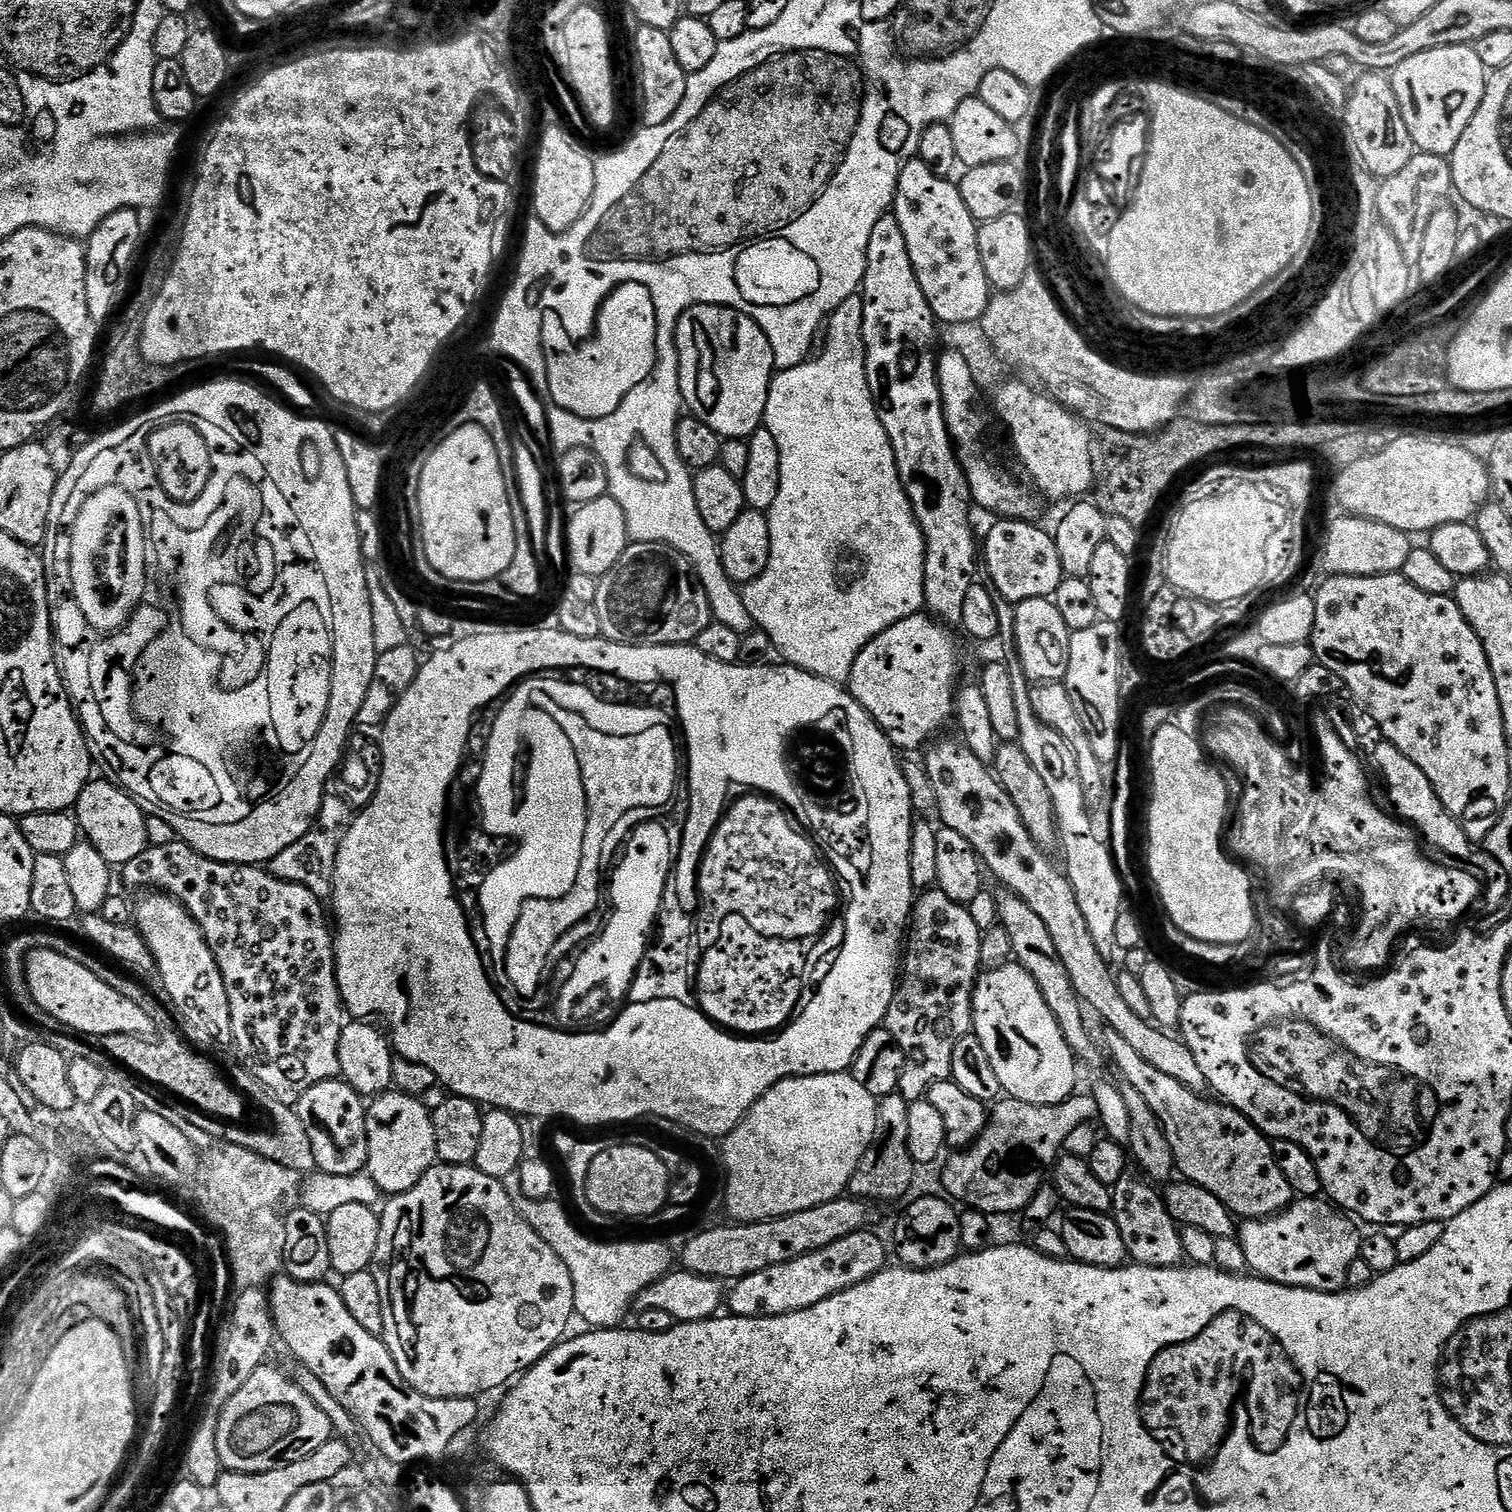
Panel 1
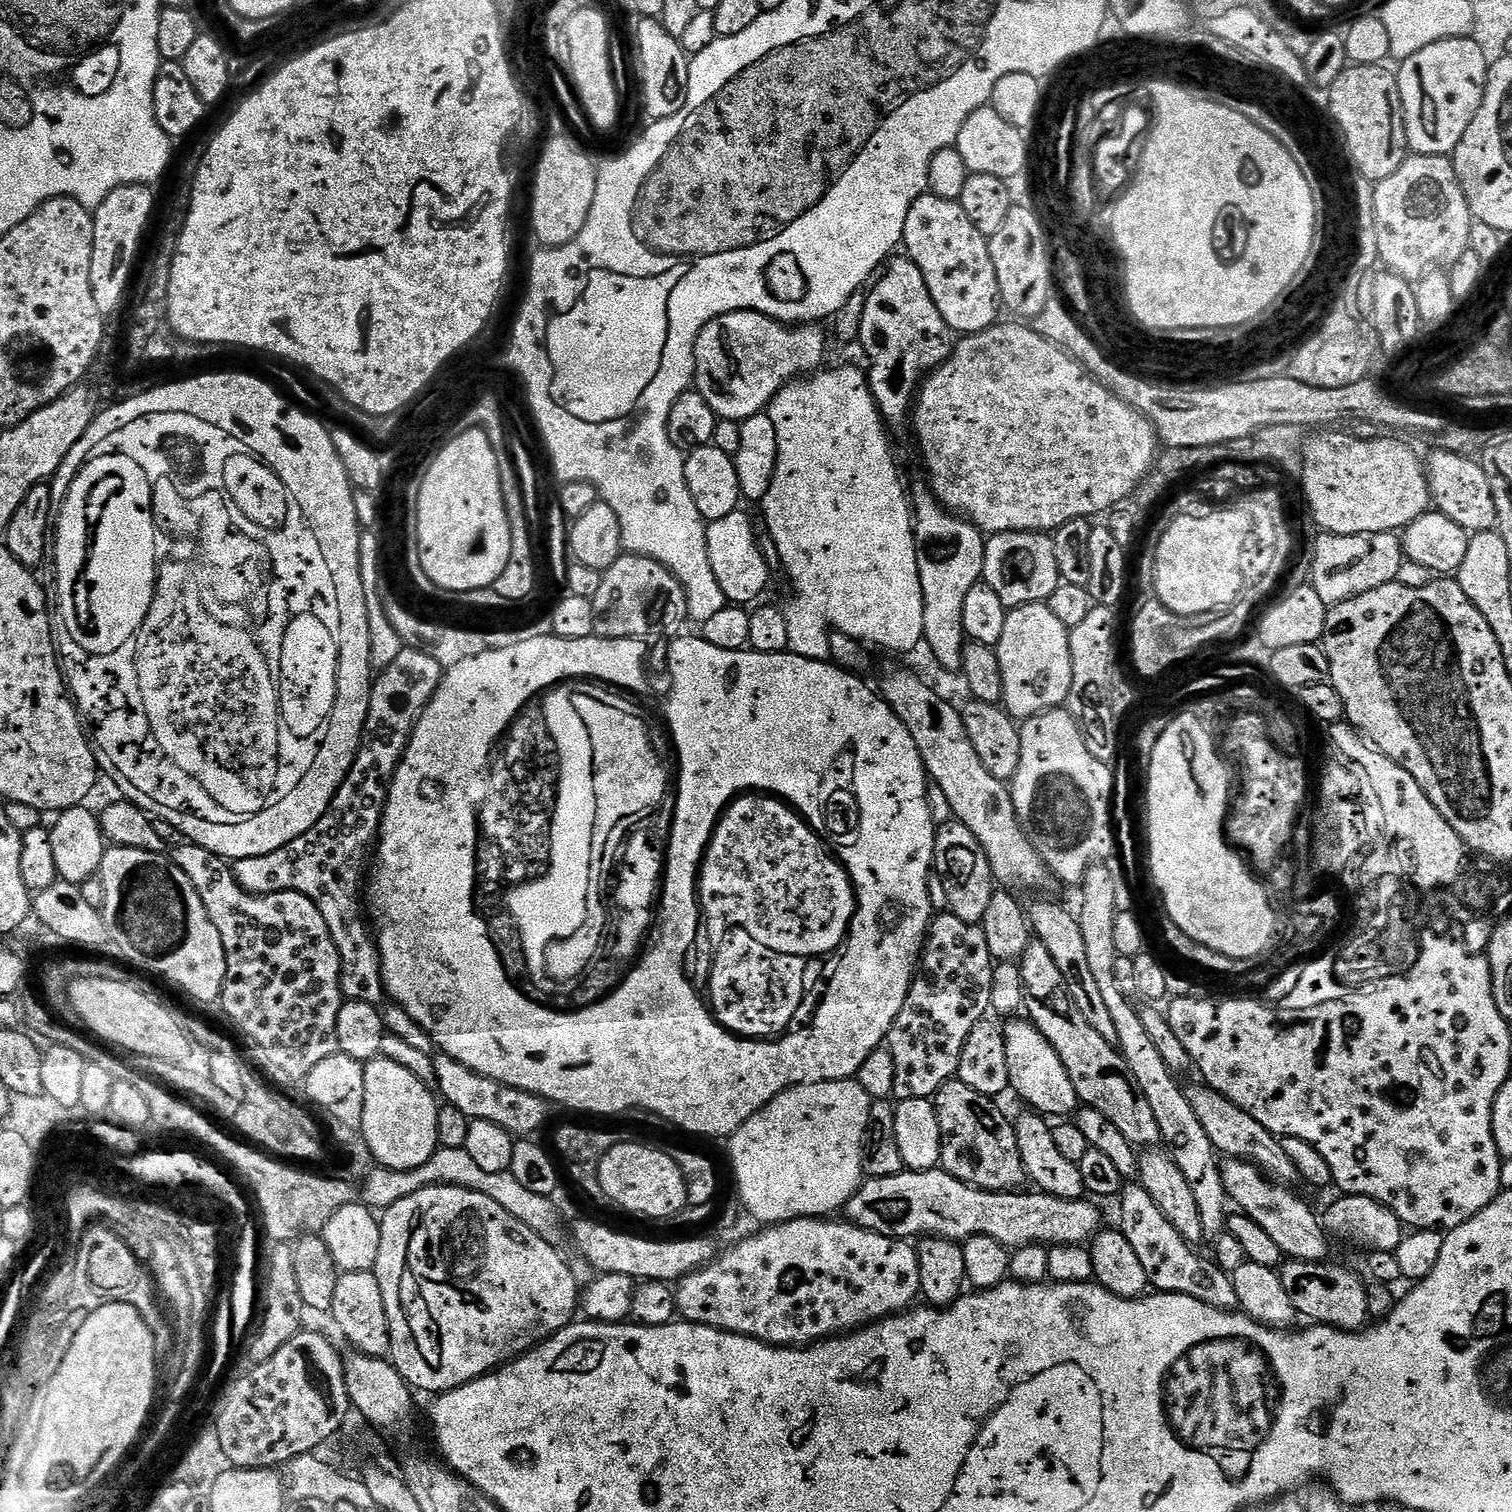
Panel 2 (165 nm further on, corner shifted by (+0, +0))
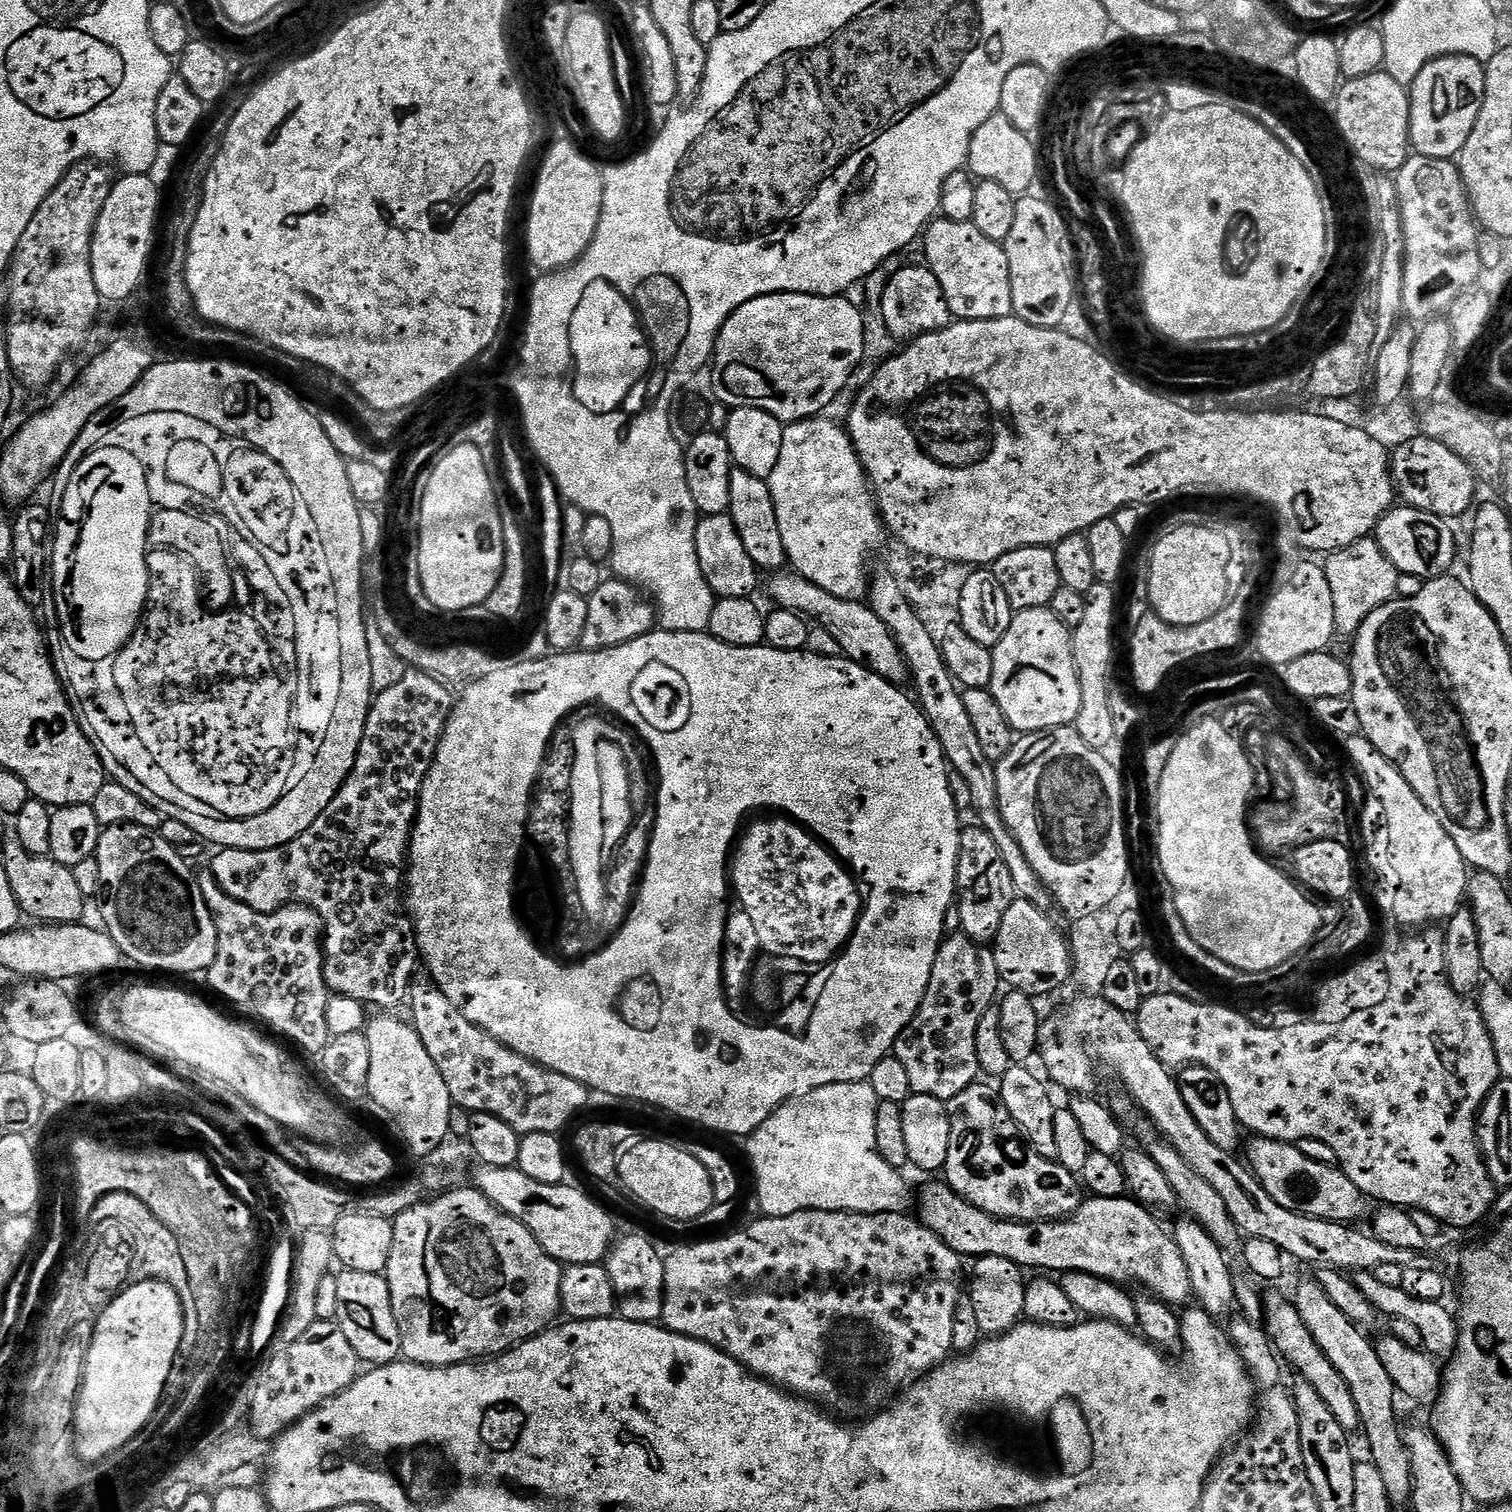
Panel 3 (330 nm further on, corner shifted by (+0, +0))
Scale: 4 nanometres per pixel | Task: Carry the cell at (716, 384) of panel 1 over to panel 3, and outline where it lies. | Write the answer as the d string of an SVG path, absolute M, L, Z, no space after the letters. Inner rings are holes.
M779 292L754 298L734 314L720 328L716 351L712 353L712 392L715 403L733 408L757 408L774 414L785 425L798 420L819 417L830 406L847 379L863 361L863 314L854 308L844 294L839 296L811 296Z

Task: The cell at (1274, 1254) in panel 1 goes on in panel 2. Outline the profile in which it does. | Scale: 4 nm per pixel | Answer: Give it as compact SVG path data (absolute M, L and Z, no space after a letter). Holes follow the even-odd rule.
M1288 1260L1279 1269L1282 1278L1282 1286L1286 1286L1286 1294L1290 1294L1290 1302L1294 1302L1297 1313L1304 1316L1305 1321L1316 1324L1327 1324L1329 1328L1340 1328L1344 1332L1359 1332L1361 1328L1369 1323L1370 1317L1366 1310L1366 1298L1368 1289L1365 1281L1360 1281L1356 1272L1351 1272L1344 1264L1332 1264L1333 1262L1321 1262L1315 1264L1306 1260Z

